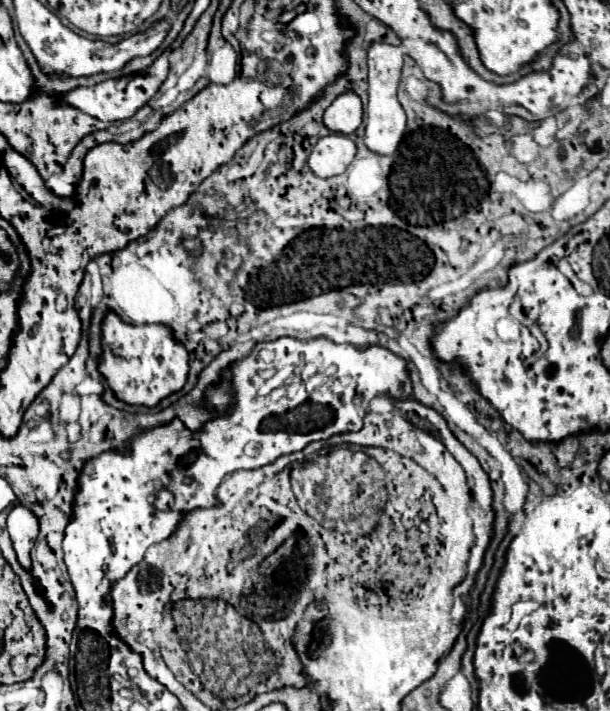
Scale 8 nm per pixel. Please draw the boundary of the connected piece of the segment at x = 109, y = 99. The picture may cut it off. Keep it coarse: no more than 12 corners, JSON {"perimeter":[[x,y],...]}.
{"perimeter":[[168,54],[144,72],[76,88],[62,100],[102,122],[132,118],[168,76]]}

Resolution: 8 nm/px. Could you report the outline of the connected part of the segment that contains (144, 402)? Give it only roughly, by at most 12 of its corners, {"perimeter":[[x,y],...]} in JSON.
{"perimeter":[[102,320],[98,372],[118,400],[156,408],[188,378],[164,324]]}

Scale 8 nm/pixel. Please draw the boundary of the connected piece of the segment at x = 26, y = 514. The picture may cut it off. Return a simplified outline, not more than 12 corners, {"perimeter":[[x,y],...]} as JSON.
{"perimeter":[[24,506],[8,514],[8,532],[20,566],[30,570],[39,534],[37,517]]}

